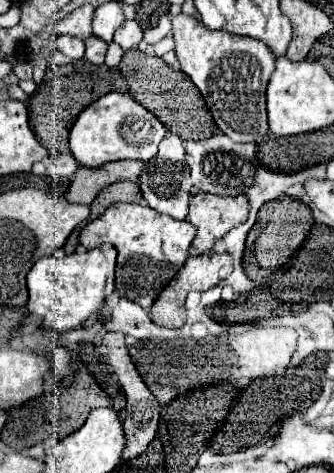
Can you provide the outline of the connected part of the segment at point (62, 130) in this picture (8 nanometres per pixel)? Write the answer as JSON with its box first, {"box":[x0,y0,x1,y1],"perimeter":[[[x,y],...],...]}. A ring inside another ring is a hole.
{"box":[28,59,126,157],"perimeter":[[[80,59],[78,65],[76,63],[68,63],[68,65],[52,63],[46,71],[44,81],[38,85],[36,93],[28,101],[30,127],[34,135],[48,149],[50,155],[56,157],[60,153],[68,153],[68,131],[74,125],[78,113],[110,91],[126,93],[126,81],[122,73],[118,71],[118,67],[92,65],[86,59]]]}

